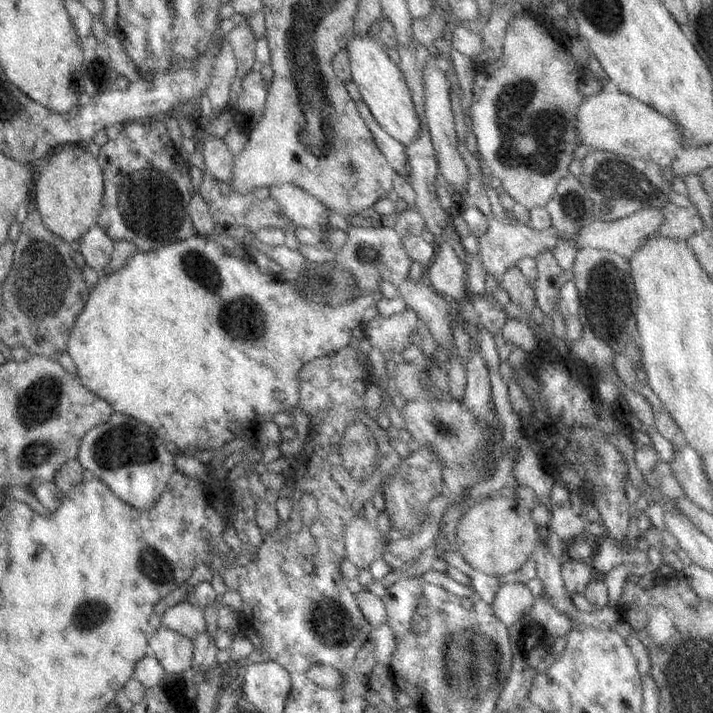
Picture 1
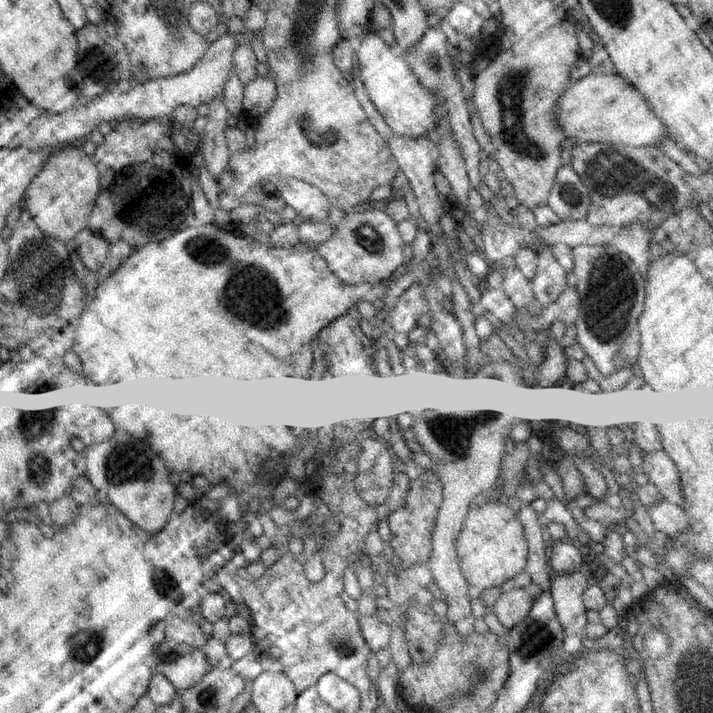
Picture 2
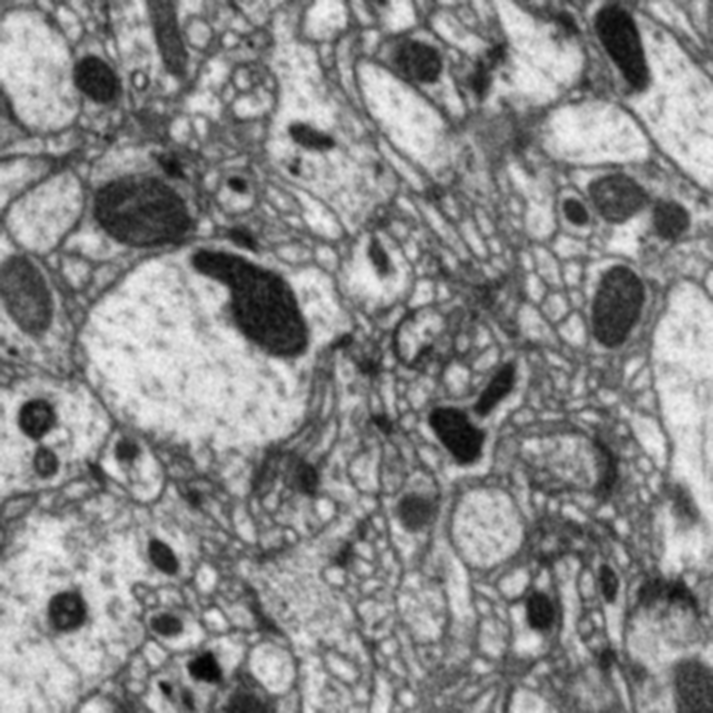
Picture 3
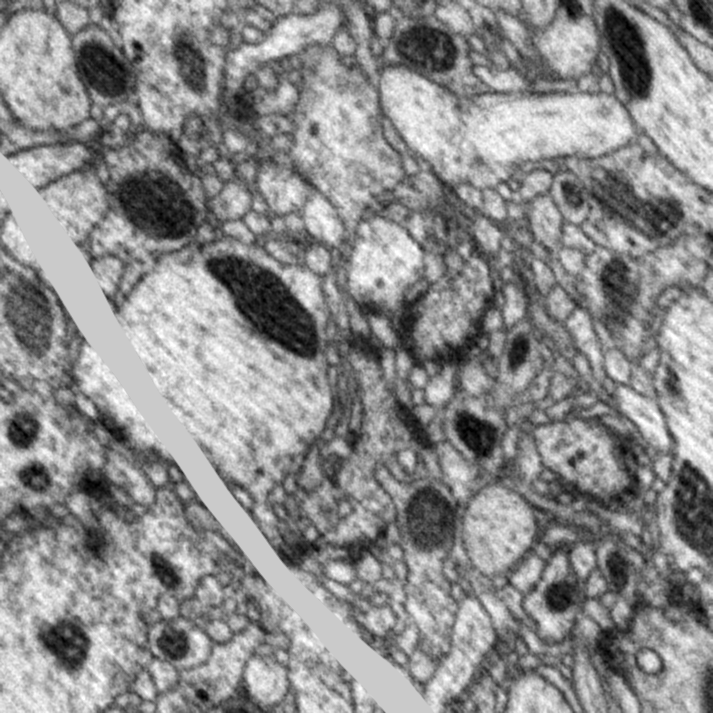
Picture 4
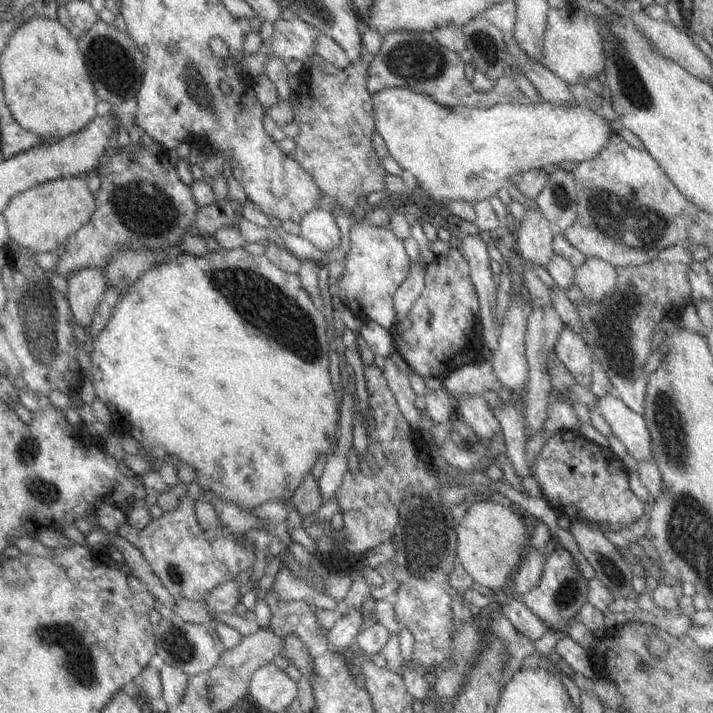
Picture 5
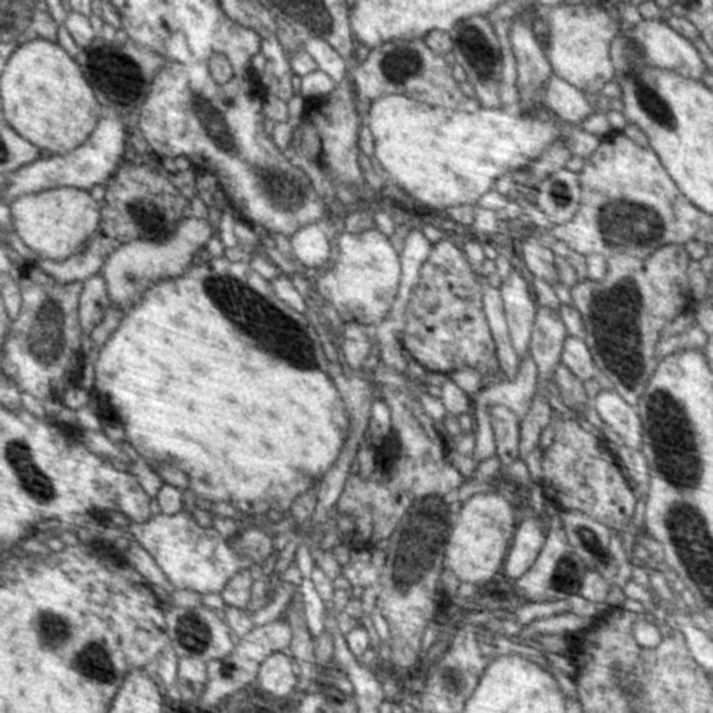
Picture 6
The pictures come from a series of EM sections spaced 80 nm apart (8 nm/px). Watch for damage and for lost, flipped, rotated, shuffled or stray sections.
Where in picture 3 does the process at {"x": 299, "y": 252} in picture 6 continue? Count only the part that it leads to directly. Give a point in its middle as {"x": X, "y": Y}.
{"x": 319, "y": 220}

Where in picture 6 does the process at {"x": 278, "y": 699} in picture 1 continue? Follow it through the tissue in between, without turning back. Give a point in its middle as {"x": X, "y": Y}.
{"x": 274, "y": 675}

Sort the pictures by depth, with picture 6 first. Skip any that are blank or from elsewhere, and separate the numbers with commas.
6, 5, 4, 3, 2, 1

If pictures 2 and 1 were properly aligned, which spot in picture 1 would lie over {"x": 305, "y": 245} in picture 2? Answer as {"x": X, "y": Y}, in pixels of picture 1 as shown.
{"x": 299, "y": 264}

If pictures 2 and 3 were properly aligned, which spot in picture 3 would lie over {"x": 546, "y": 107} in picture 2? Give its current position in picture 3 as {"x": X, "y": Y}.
{"x": 549, "y": 125}

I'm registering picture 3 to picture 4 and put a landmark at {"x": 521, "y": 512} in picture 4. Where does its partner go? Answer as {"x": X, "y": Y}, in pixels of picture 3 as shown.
{"x": 510, "y": 513}

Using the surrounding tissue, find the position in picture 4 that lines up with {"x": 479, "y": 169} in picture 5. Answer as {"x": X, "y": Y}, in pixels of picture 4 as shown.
{"x": 490, "y": 161}

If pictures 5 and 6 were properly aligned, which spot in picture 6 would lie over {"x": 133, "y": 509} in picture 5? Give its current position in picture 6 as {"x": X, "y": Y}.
{"x": 128, "y": 503}

